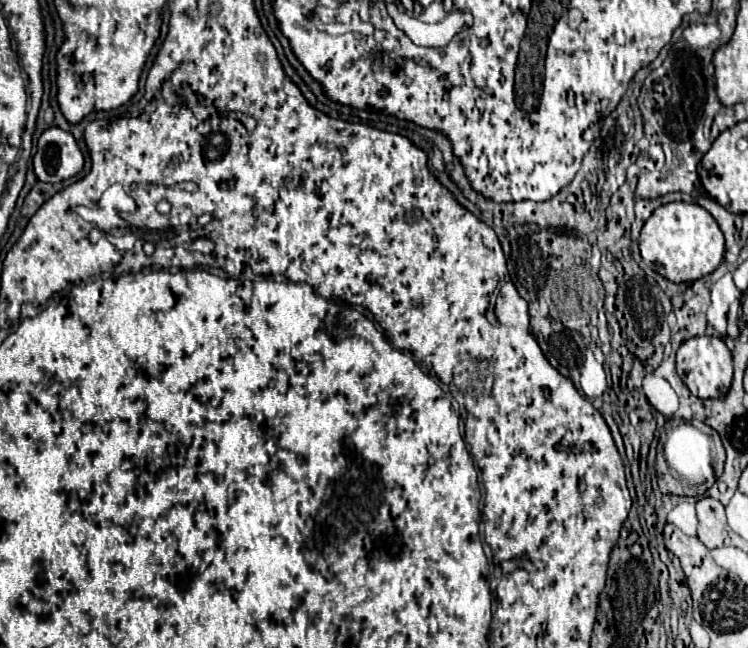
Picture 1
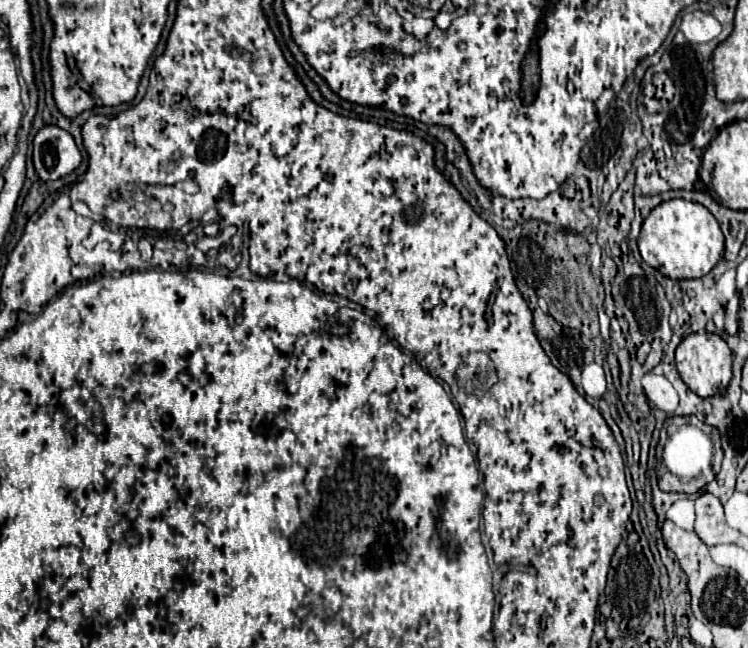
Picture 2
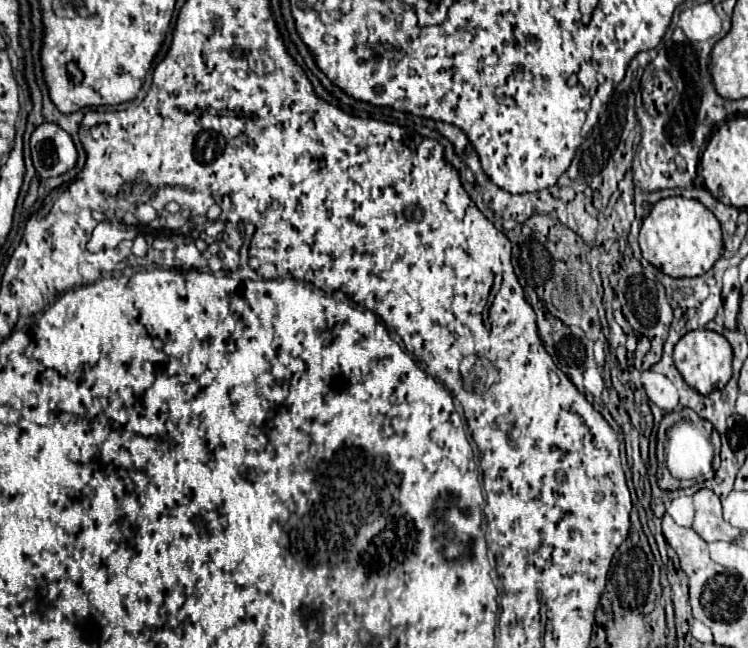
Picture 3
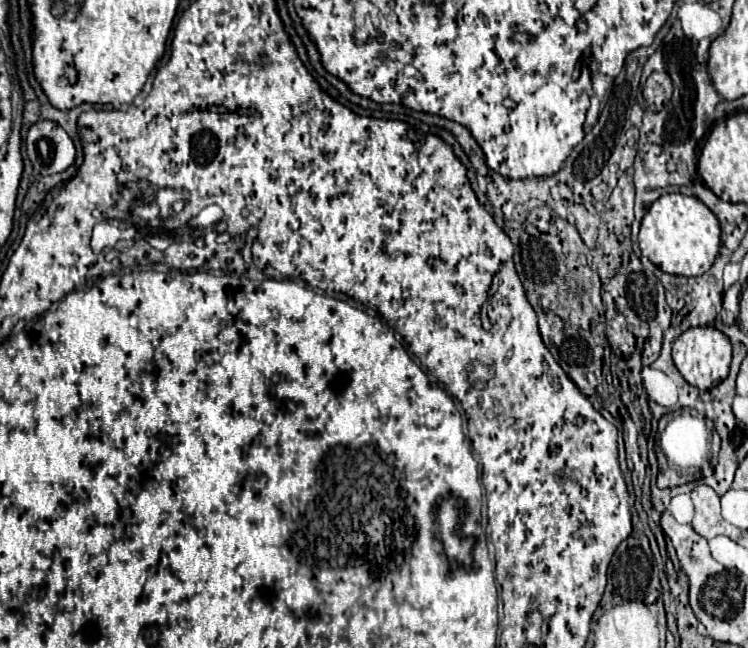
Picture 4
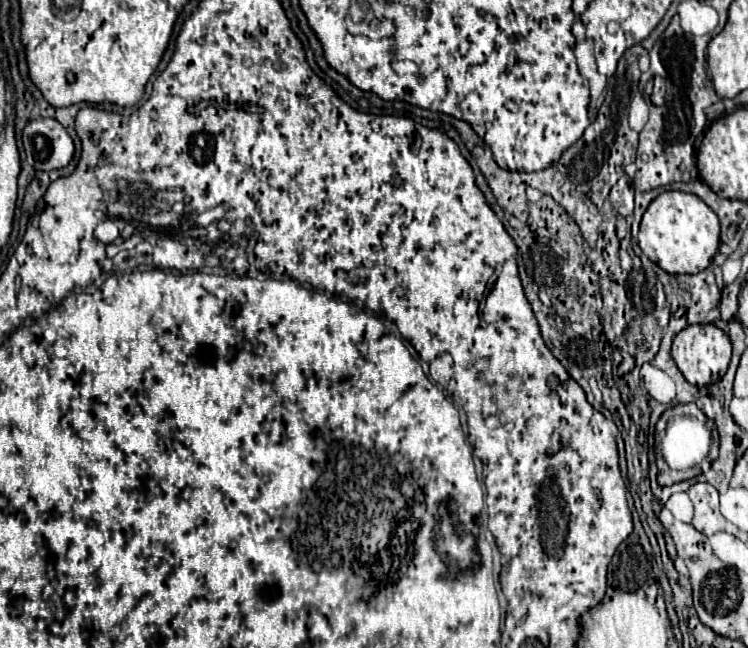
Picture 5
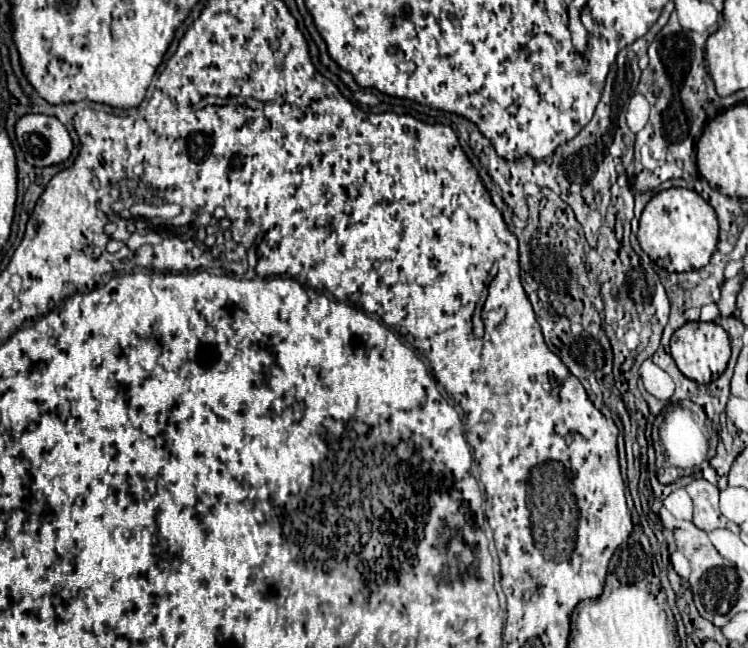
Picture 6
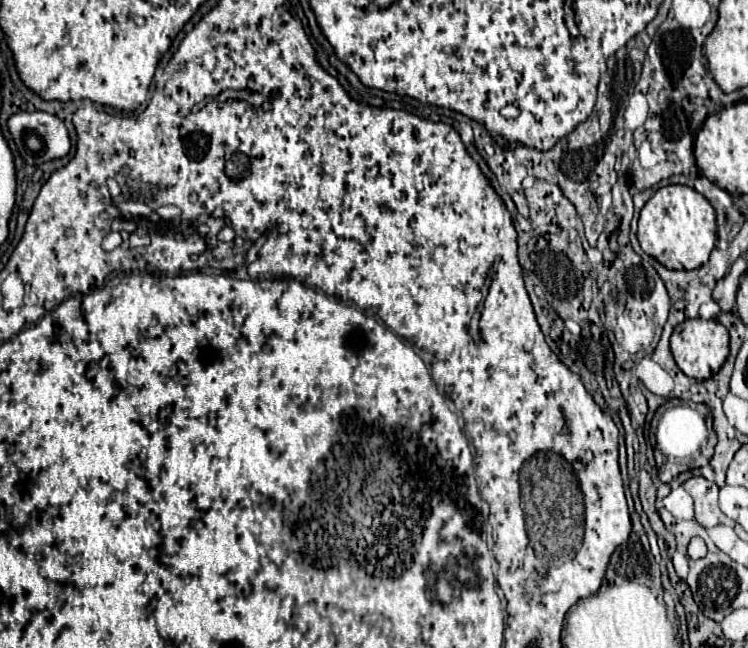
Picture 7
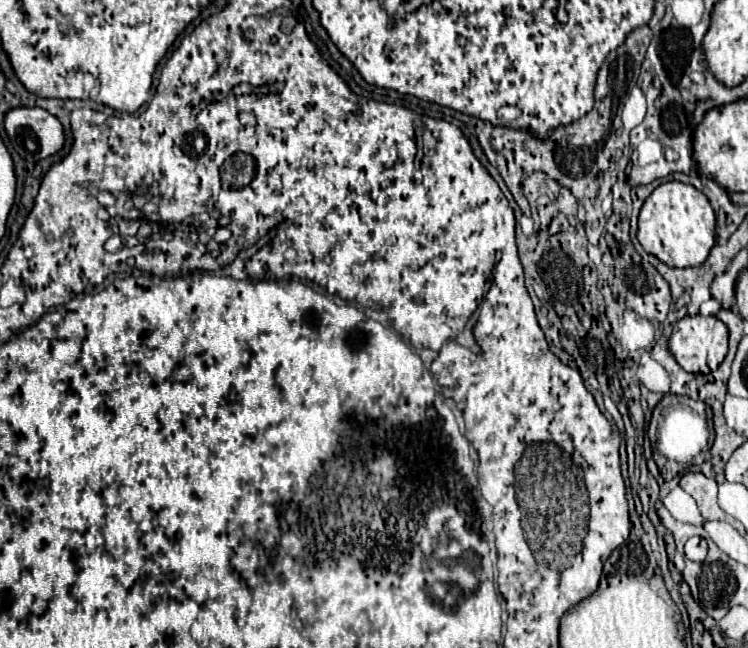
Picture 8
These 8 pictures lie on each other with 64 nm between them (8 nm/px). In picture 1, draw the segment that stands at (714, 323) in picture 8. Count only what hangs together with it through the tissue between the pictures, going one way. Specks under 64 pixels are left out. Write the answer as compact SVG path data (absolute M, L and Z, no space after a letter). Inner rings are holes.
M694 336L676 352L676 370L688 390L698 398L720 398L728 392L732 382L732 352L718 336Z

